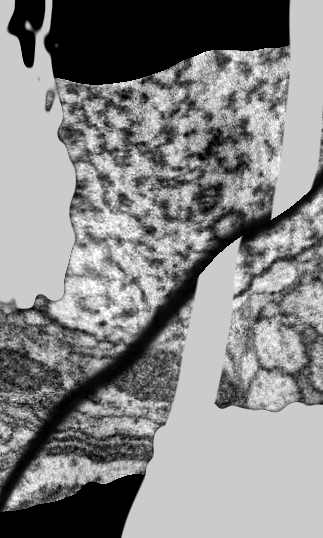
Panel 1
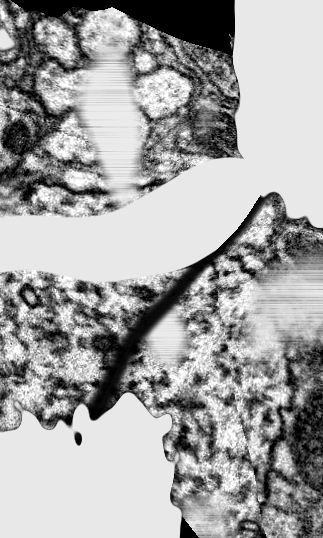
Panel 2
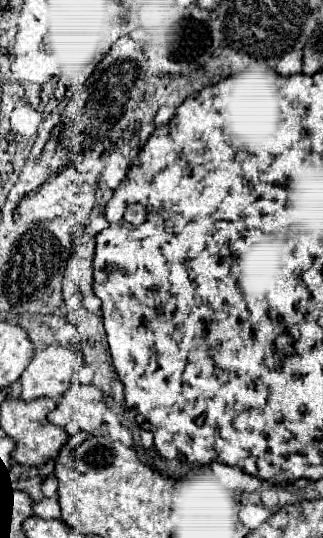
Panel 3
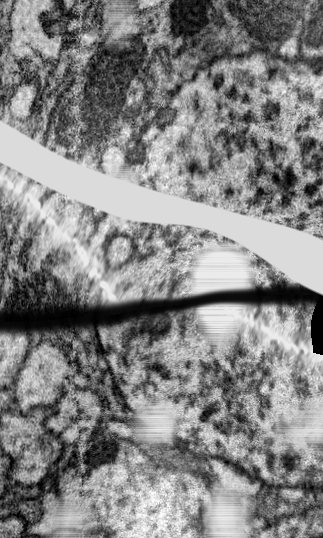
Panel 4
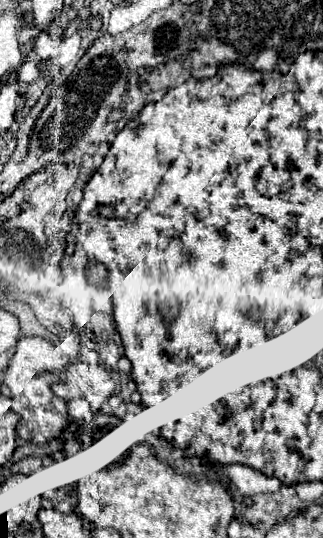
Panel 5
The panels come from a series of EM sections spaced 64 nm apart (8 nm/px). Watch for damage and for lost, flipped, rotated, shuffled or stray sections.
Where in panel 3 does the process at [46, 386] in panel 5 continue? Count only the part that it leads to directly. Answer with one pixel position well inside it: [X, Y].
[38, 441]

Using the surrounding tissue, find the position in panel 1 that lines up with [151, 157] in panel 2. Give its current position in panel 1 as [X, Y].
[239, 329]

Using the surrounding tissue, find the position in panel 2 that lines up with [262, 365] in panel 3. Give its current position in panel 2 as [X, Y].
[61, 381]

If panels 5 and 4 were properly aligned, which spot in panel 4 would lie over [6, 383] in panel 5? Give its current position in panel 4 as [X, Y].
[15, 398]

